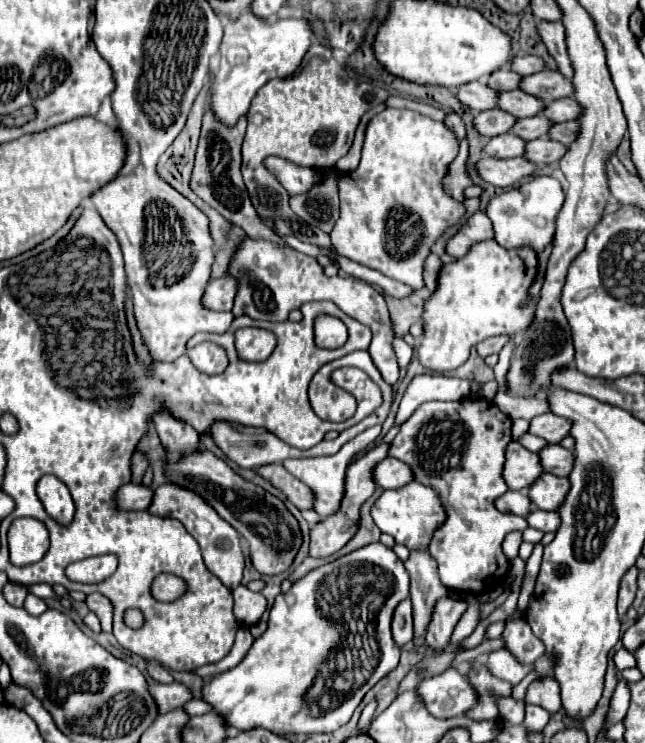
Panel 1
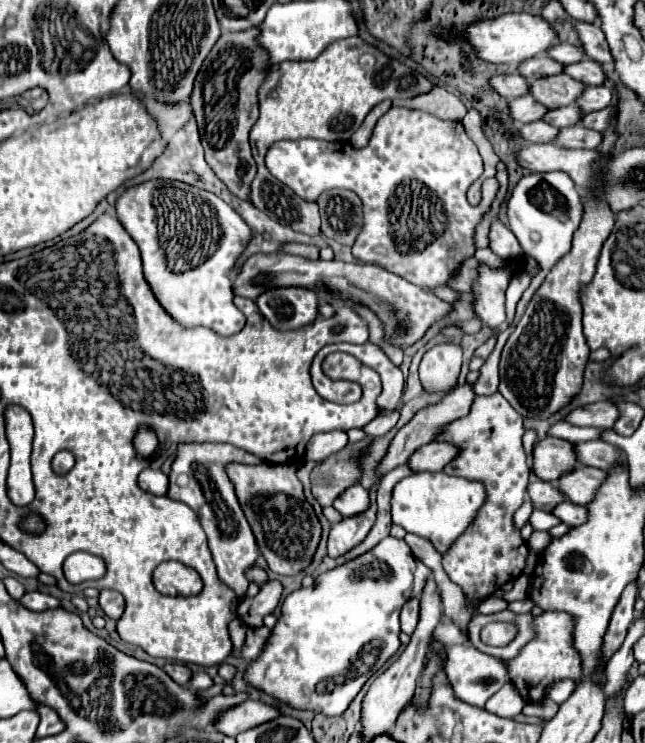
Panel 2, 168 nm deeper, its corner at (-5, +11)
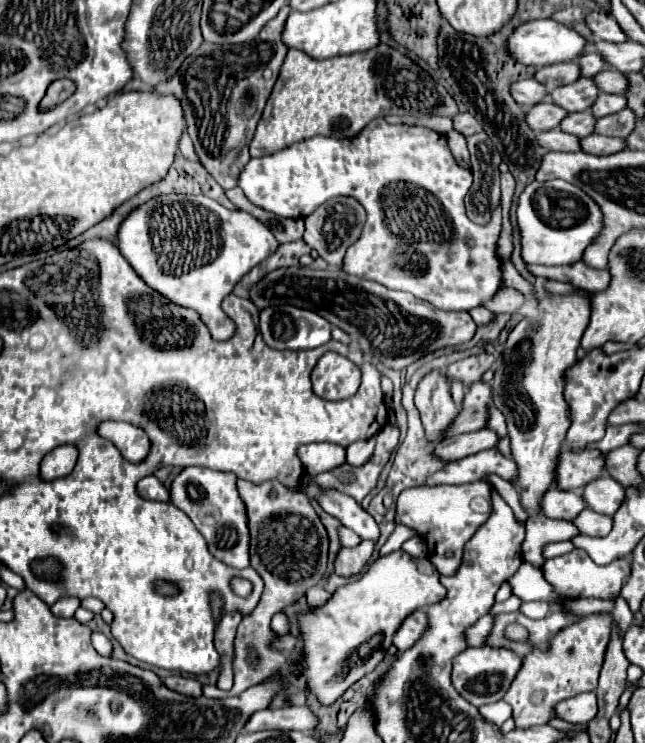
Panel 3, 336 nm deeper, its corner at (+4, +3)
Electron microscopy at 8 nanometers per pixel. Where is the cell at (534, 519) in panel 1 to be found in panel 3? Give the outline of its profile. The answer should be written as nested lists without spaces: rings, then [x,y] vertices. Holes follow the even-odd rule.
[[[584,508],[580,512],[580,516],[572,518],[572,524],[578,528],[580,534],[606,536],[612,528],[612,518],[604,516],[604,514],[598,514],[598,512],[592,512],[590,508]]]

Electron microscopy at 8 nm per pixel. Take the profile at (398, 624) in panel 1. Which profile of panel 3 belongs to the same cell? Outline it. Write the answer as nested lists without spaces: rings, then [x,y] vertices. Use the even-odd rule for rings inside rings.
[[[424,608],[412,612],[410,616],[406,616],[406,620],[402,620],[400,628],[394,632],[394,646],[400,652],[408,650],[420,638],[420,634],[424,632],[424,626],[426,626],[426,612],[424,612]]]

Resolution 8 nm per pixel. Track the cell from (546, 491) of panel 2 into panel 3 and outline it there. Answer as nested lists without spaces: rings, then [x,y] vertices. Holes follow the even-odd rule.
[[[548,488],[540,500],[540,512],[548,518],[560,518],[560,520],[572,520],[580,510],[584,510],[586,504],[578,492],[566,492],[558,488]]]

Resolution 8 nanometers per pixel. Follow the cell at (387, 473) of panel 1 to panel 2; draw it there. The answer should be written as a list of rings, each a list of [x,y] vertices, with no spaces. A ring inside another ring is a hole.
[[[429,442],[425,446],[421,446],[411,458],[409,458],[409,466],[415,472],[439,472],[445,468],[445,464],[449,464],[449,460],[453,460],[453,456],[457,456],[459,448],[449,444],[449,442]]]

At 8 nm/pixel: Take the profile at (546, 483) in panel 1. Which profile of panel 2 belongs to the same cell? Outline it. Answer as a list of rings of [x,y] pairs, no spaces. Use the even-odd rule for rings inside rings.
[[[579,466],[573,472],[559,478],[561,492],[575,504],[589,504],[597,496],[597,488],[605,482],[607,472],[591,466]]]

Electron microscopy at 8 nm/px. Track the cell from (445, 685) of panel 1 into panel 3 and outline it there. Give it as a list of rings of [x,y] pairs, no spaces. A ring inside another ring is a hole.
[[[488,646],[466,648],[452,660],[452,686],[456,688],[456,692],[460,692],[462,698],[466,698],[476,708],[490,702],[498,702],[506,694],[520,664],[522,658],[504,648],[502,650],[492,650]]]

